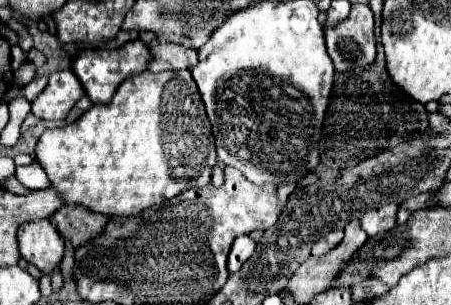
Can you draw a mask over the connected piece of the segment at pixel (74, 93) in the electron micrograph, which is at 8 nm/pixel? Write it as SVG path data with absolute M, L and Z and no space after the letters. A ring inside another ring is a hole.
M61 70L51 74L47 88L31 104L31 112L43 120L65 120L81 96L85 90L73 70Z

